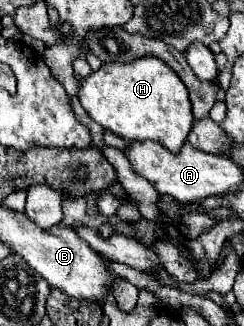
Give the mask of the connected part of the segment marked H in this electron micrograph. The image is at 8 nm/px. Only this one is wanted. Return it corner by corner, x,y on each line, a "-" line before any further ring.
138,57
126,65
104,63
80,85
78,97
88,115
106,131
128,141
156,141
172,153
180,151
194,123
184,83
156,57

